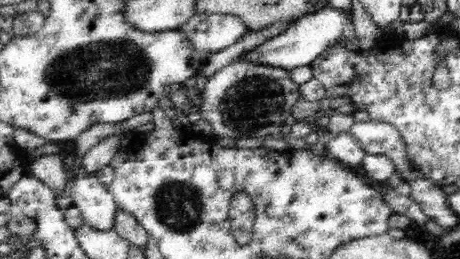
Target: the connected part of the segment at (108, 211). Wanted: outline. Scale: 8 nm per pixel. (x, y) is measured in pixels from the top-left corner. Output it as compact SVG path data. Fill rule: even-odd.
M74 166L71 167L72 177L72 199L74 199L73 207L80 211L83 221L88 223L88 226L94 227L96 230L112 230L116 224L117 205L108 191L108 188L100 184L97 174L86 173L84 169L78 170L75 174Z

